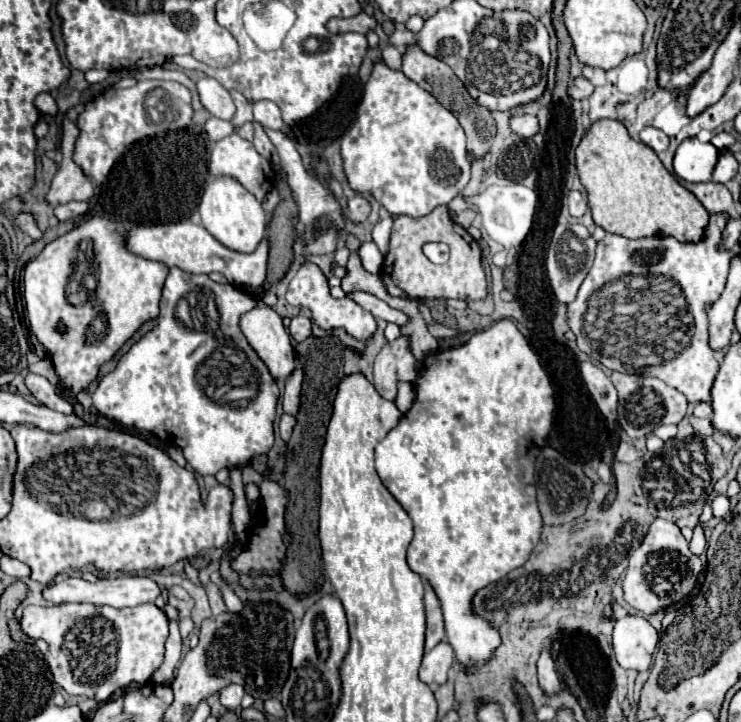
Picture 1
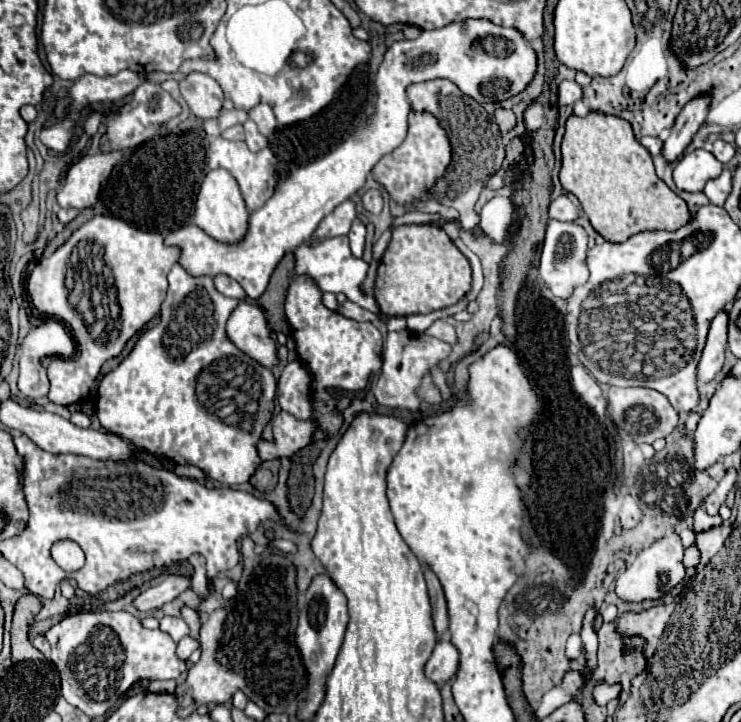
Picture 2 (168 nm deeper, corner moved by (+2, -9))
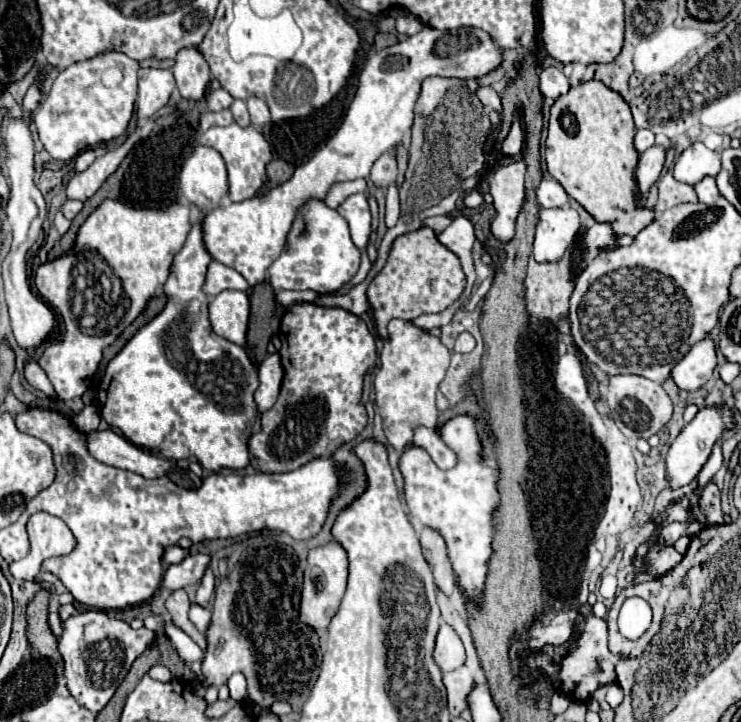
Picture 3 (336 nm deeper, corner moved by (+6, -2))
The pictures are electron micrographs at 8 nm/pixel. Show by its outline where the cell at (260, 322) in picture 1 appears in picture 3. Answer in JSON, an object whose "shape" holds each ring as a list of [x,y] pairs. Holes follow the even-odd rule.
{"shape":[[[222,291],[210,301],[210,323],[216,335],[246,347],[250,301],[242,291]]]}

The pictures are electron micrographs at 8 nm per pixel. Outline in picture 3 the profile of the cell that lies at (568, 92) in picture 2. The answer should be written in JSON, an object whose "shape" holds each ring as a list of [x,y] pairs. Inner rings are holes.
{"shape":[[[548,67],[540,73],[540,91],[544,97],[558,99],[558,97],[566,95],[568,89],[570,89],[570,81],[560,69]]]}

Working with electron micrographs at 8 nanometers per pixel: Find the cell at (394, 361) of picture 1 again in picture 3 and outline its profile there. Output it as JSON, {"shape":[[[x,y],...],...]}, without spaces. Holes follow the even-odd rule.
{"shape":[[[392,319],[388,323],[388,339],[380,351],[382,365],[374,377],[374,391],[384,421],[384,437],[396,451],[404,451],[412,443],[412,429],[416,425],[436,427],[438,411],[434,399],[436,389],[450,365],[450,355],[450,349],[440,337],[430,335],[410,321]]]}

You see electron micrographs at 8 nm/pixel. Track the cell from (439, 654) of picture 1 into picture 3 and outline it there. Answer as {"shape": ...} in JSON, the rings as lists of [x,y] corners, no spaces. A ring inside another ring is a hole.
{"shape":[[[442,623],[438,637],[436,637],[436,647],[434,647],[434,661],[440,667],[442,673],[458,669],[466,659],[464,645],[460,637],[452,631],[450,625]]]}

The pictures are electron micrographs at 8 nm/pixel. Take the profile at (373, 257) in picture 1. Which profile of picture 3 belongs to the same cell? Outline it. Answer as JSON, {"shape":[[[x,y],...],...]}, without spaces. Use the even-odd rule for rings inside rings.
{"shape":[[[390,185],[388,187],[388,195],[386,195],[386,227],[394,227],[400,219],[400,203],[398,203],[398,189],[396,185]]]}

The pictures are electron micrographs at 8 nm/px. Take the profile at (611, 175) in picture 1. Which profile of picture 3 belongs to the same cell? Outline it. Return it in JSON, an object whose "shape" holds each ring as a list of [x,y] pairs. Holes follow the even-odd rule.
{"shape":[[[600,81],[570,87],[550,109],[546,139],[546,165],[550,175],[574,197],[598,223],[608,223],[616,233],[634,237],[656,217],[654,209],[640,205],[634,147],[634,119],[626,101]]]}

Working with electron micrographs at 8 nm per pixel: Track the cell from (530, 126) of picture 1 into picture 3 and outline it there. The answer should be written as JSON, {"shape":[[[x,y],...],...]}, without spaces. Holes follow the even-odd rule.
{"shape":[[[482,87],[482,89],[478,89],[478,99],[486,105],[486,107],[490,107],[490,109],[494,109],[494,111],[502,111],[502,101],[500,101],[500,95],[492,89],[492,87]]]}

